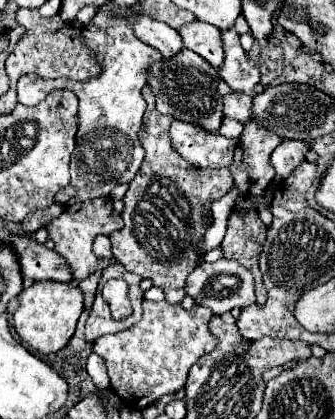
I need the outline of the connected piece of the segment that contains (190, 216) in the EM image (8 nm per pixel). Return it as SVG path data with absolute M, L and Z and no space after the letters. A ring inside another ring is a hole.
M151 86L143 88L143 98L149 104L139 130L139 142L145 148L145 162L123 196L125 212L121 218L125 226L109 238L117 262L133 274L151 278L153 284L165 292L165 298L171 304L181 304L187 296L185 280L203 258L197 244L211 226L211 204L229 192L233 176L229 170L201 170L185 162L171 148L167 130L173 118L155 110L155 94Z

